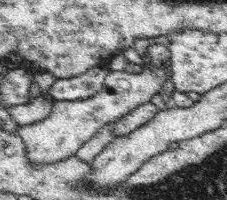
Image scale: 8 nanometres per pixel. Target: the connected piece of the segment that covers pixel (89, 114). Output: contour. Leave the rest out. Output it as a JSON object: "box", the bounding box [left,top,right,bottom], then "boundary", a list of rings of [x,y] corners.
{"box":[16,66,172,164],"boundary":[[[164,66],[145,67],[140,73],[111,70],[96,94],[84,100],[57,100],[50,117],[32,125],[21,126],[16,134],[26,143],[28,159],[33,164],[69,159],[105,126],[121,121],[141,105],[152,103],[156,95],[163,93],[163,87],[168,81],[172,81],[172,77]]]}

